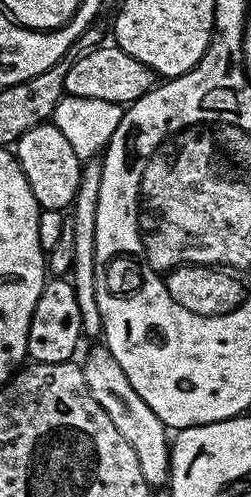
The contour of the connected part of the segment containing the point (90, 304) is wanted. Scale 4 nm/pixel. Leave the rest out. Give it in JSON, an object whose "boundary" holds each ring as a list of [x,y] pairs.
{"boundary":[[[96,157],[83,163],[83,172],[75,201],[69,208],[69,220],[73,225],[73,265],[69,278],[77,293],[77,305],[81,305],[83,334],[91,341],[98,340],[103,333],[101,309],[97,309],[97,281],[95,280],[95,254],[97,253],[97,201],[101,197],[101,173],[103,160]]]}

